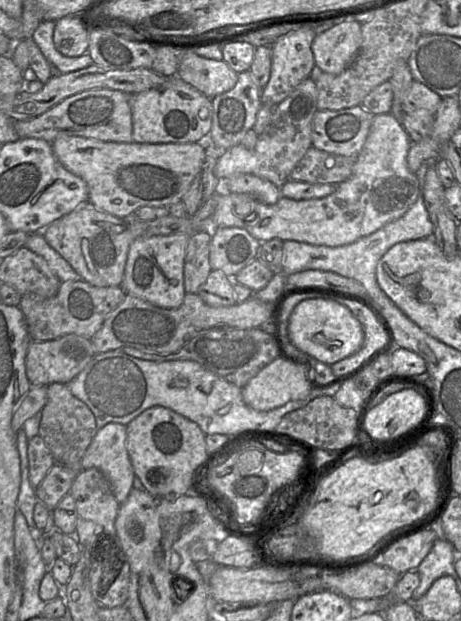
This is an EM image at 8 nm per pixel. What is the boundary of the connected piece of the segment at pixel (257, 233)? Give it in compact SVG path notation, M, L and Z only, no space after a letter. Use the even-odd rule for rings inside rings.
M376 114L351 176L337 184L331 194L306 200L281 195L275 204L267 205L249 194L231 193L221 187L217 192L218 205L212 215L213 228L242 228L260 242L294 240L329 247L351 244L401 217L415 203L419 180L407 165L411 143L409 135L393 114Z

